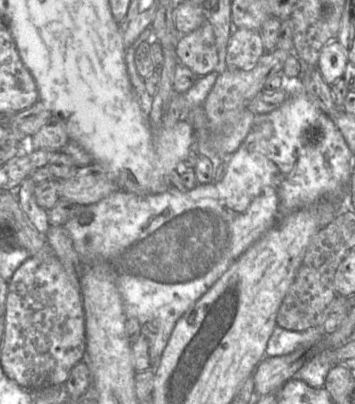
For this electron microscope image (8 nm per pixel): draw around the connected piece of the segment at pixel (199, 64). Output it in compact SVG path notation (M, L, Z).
M206 20L198 29L186 35L180 35L176 45L176 55L179 64L189 68L198 77L216 71L219 57L212 25Z

